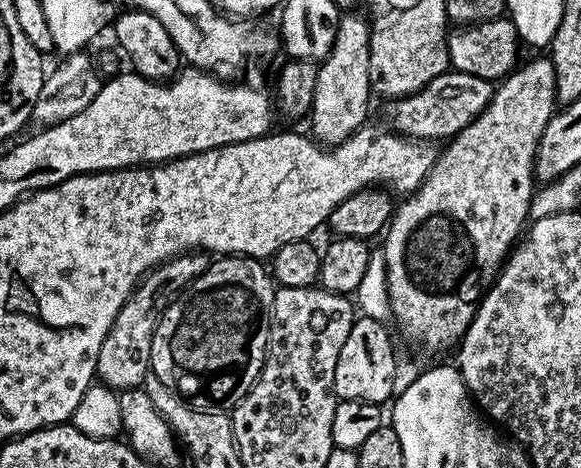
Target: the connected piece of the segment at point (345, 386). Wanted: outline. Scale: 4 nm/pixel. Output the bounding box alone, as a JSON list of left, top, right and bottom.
[333,317,396,405]

